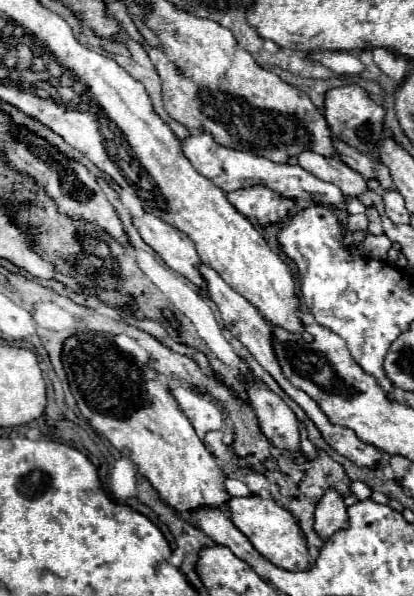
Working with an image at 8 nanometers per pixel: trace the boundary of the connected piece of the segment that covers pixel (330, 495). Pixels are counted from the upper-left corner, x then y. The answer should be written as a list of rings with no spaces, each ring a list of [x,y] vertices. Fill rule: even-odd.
[[[327,489],[315,509],[315,531],[319,537],[329,539],[339,529],[347,529],[347,505],[335,489]]]

